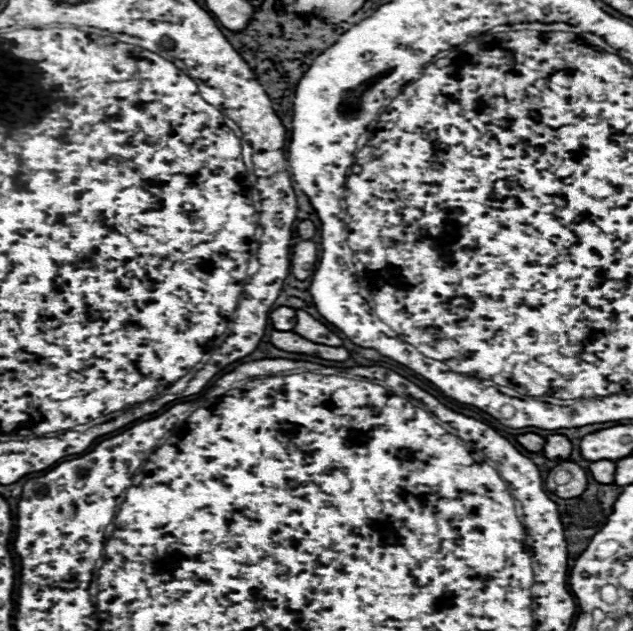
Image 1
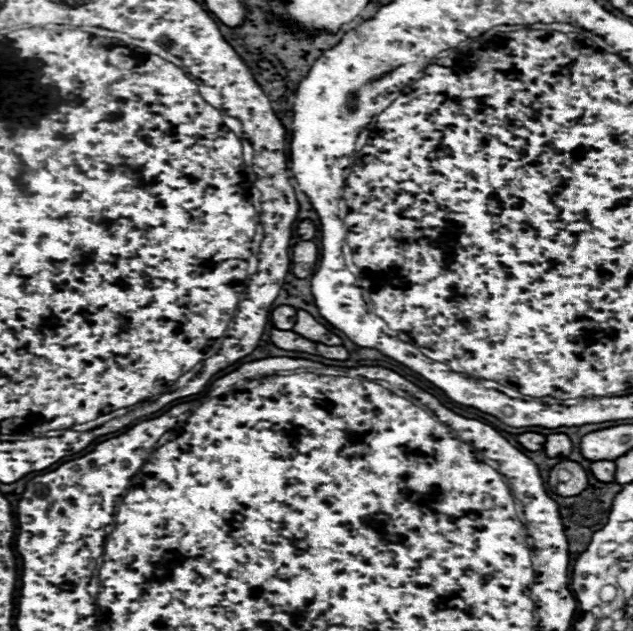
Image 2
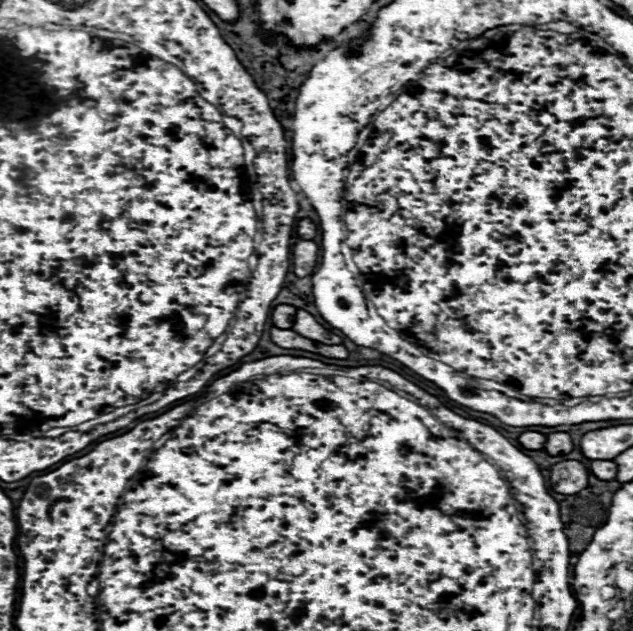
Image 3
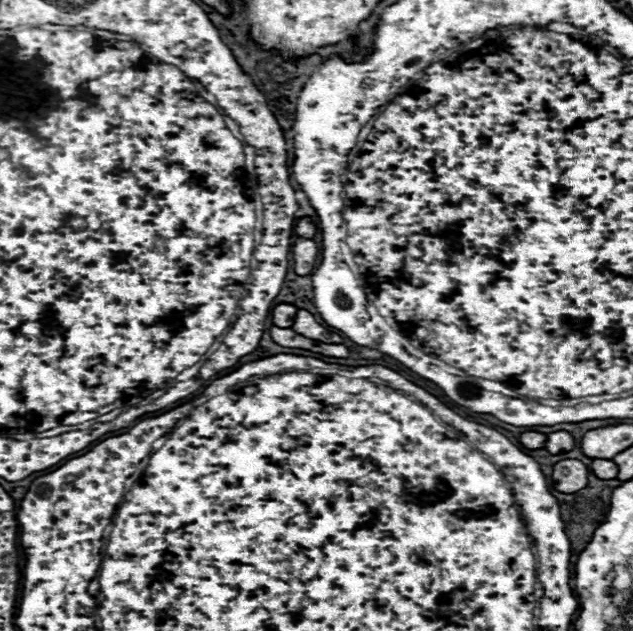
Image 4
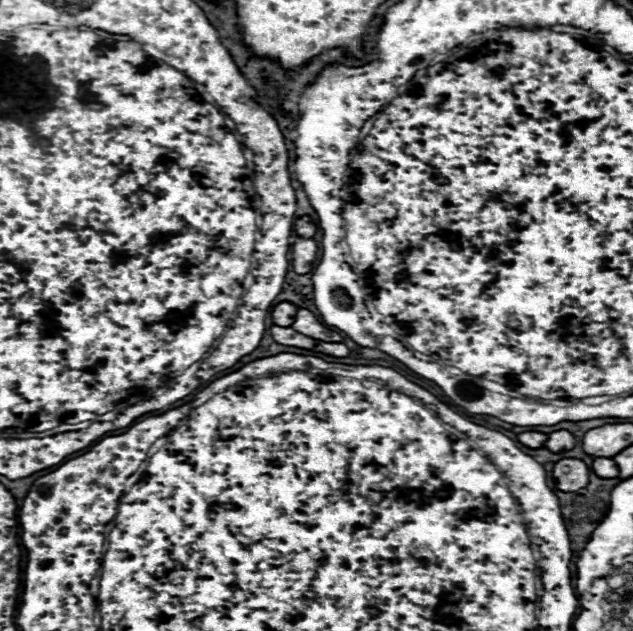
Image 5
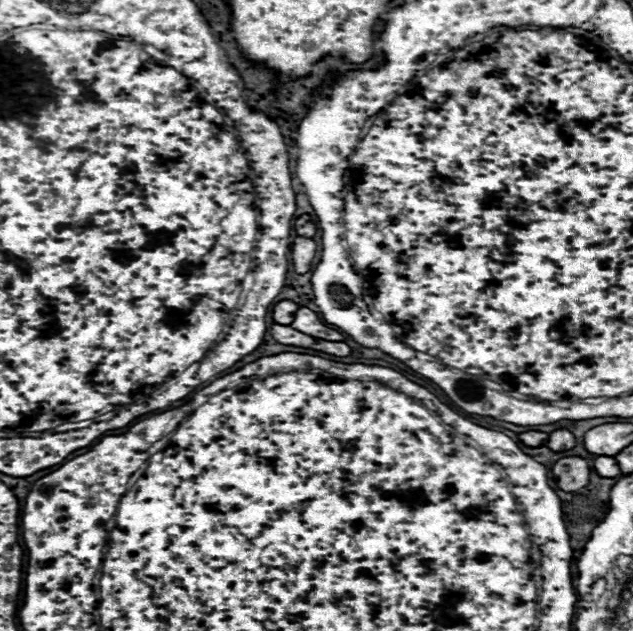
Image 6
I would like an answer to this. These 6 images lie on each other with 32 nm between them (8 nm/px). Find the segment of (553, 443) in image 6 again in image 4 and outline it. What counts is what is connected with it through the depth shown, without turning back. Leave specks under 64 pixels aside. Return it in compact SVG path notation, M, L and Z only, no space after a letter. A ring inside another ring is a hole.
M560 430L560 432L552 432L548 434L548 440L544 444L544 448L550 454L560 454L560 452L570 452L574 448L574 438L570 432Z

